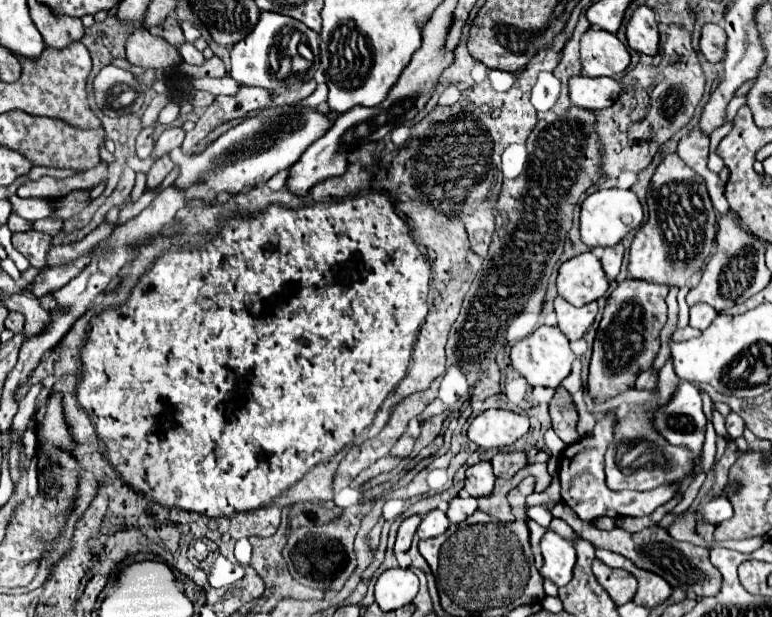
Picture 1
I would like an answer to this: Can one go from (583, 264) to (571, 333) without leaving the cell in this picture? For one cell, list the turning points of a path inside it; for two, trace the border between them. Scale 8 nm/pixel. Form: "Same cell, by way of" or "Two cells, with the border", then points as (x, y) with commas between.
Two cells, with the border (559, 297), (569, 302), (569, 304), (578, 307), (584, 306), (589, 302), (597, 301)

